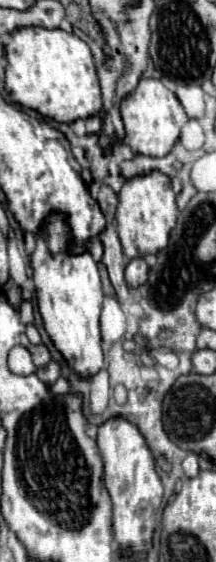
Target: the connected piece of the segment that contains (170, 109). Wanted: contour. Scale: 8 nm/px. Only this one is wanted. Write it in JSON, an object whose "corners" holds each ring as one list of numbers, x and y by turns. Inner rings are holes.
{"corners":[[145,77,139,81,137,91,131,97,127,97,127,101,123,101,121,117,125,125,125,143,133,151,141,155,151,155,151,157,165,157,177,143,181,135,181,127,189,121,175,93,167,89,161,81,145,79]]}

